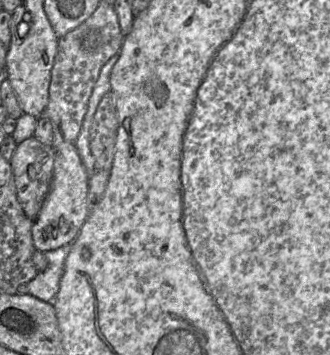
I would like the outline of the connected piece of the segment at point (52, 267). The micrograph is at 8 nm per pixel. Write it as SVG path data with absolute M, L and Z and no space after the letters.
M72 243L58 249L44 252L48 262L47 268L39 272L27 283L28 294L44 301L53 303L58 291L64 271L65 260L71 250Z

